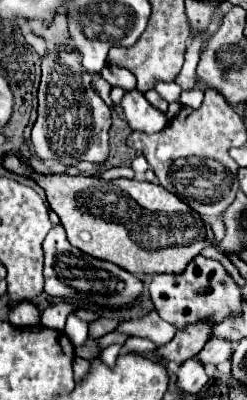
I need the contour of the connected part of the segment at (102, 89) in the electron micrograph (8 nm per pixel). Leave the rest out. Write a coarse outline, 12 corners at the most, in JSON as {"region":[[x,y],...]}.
{"region":[[99,75],[93,79],[93,89],[113,107],[109,99],[111,85]]}

